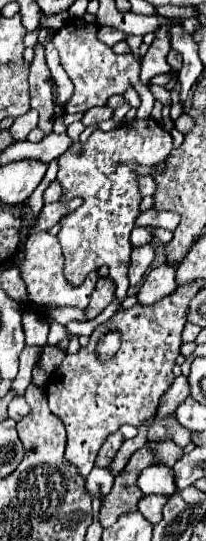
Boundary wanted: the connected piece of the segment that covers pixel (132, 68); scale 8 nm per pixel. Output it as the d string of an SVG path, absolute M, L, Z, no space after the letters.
M85 19L67 21L57 31L57 35L53 37L53 45L59 51L61 67L65 69L65 73L69 75L69 79L75 85L73 97L63 107L65 113L85 113L85 111L89 111L93 107L105 105L111 95L125 93L127 87L133 85L137 89L137 93L141 95L141 117L151 115L155 97L151 95L149 87L145 87L139 81L139 63L137 63L137 59L133 57L133 53L117 55L117 53L111 51L109 45L101 43L97 39L97 25L95 23L87 23Z

